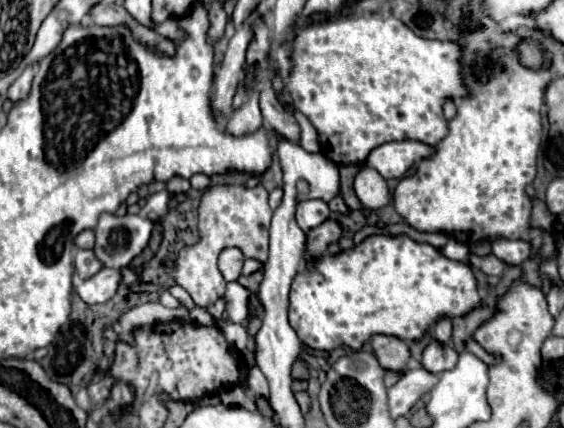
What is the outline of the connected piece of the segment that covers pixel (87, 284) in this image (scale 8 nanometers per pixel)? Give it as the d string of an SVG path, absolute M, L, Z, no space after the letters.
M101 269L101 271L99 271L97 275L93 275L91 279L81 281L81 283L75 287L75 293L79 295L79 299L81 299L85 305L105 303L105 301L109 301L109 299L115 295L119 281L121 281L119 271L115 271L115 269Z

